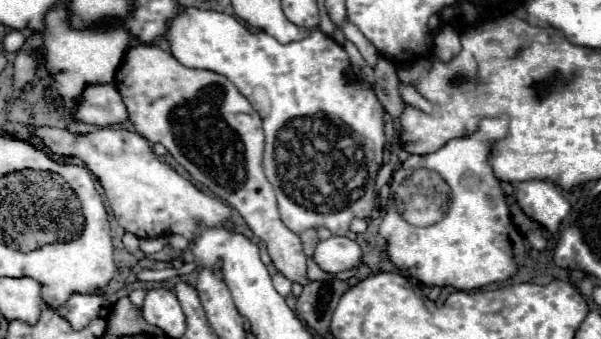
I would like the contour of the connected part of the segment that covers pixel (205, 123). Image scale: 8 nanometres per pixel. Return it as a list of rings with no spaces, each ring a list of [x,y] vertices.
[[[156,45],[130,47],[114,83],[136,133],[150,143],[162,143],[192,179],[230,203],[244,217],[252,233],[266,243],[274,267],[290,281],[306,285],[302,241],[280,221],[274,189],[264,177],[264,133],[260,115],[236,85],[220,73],[184,67],[172,53]]]

